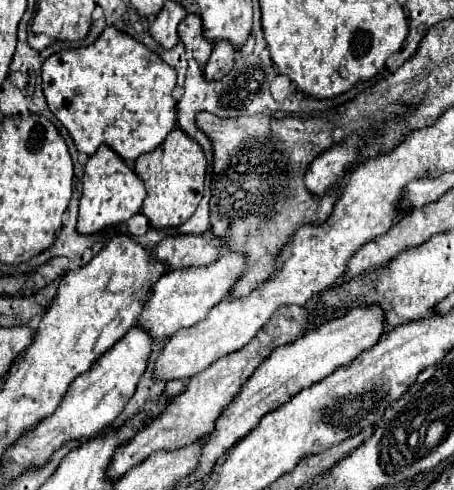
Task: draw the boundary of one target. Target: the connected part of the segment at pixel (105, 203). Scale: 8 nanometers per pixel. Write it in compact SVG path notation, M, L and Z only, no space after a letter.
M100 146L96 154L92 154L84 166L82 176L82 198L80 198L80 214L78 214L78 232L94 234L106 226L122 224L136 212L146 198L144 182L136 176L136 172L112 152L108 146Z

